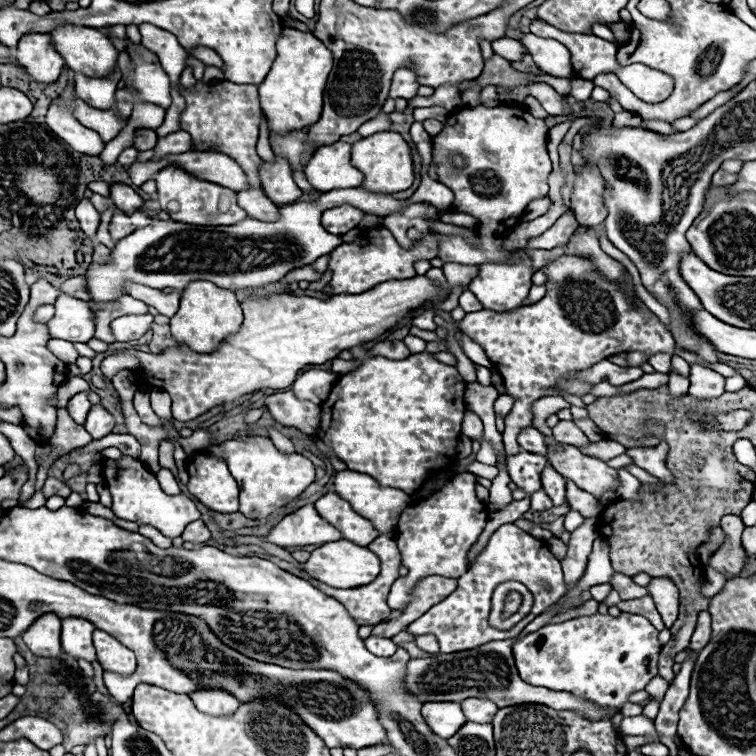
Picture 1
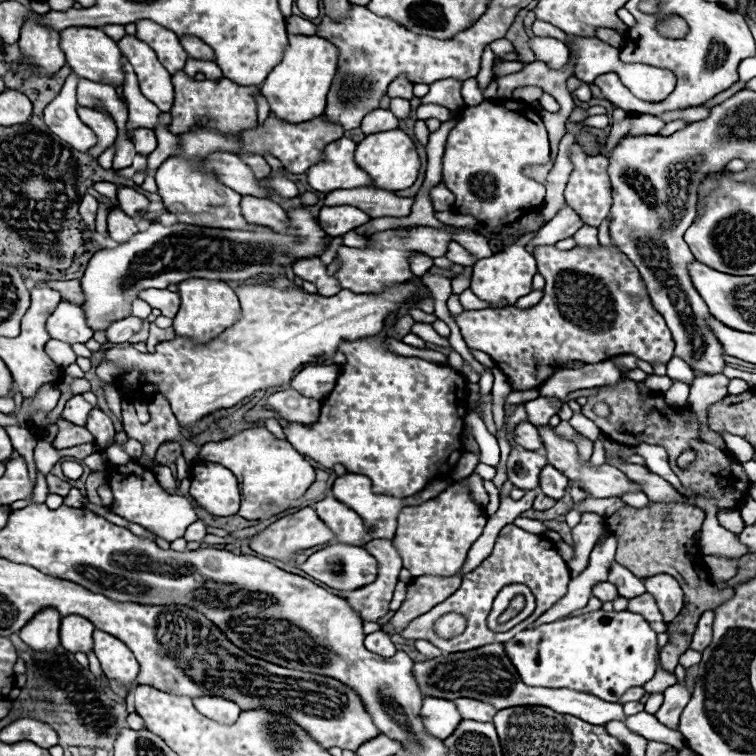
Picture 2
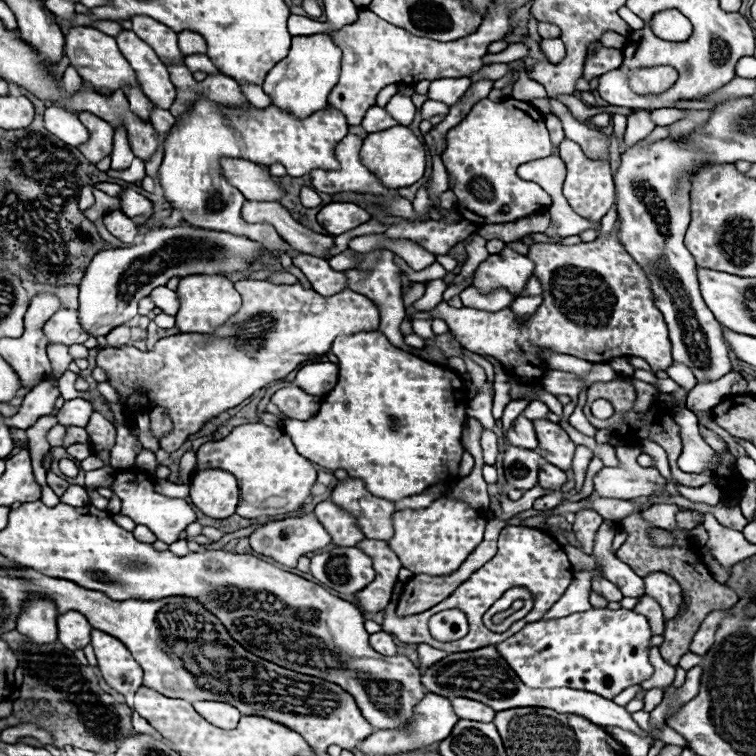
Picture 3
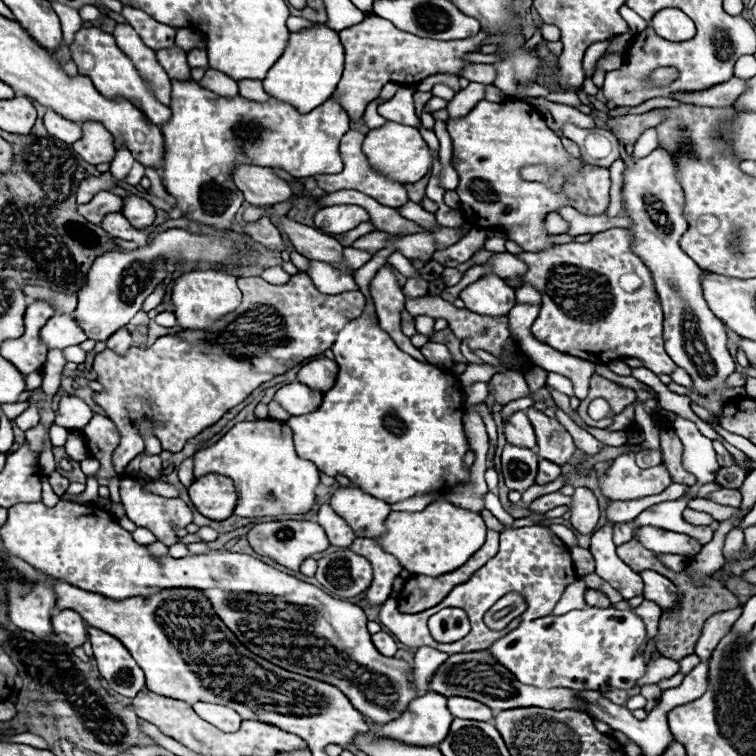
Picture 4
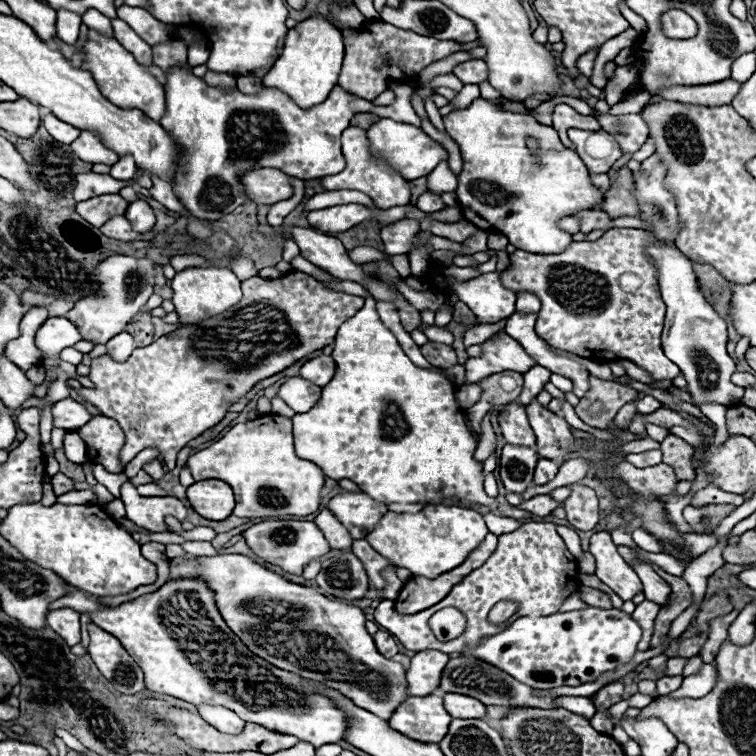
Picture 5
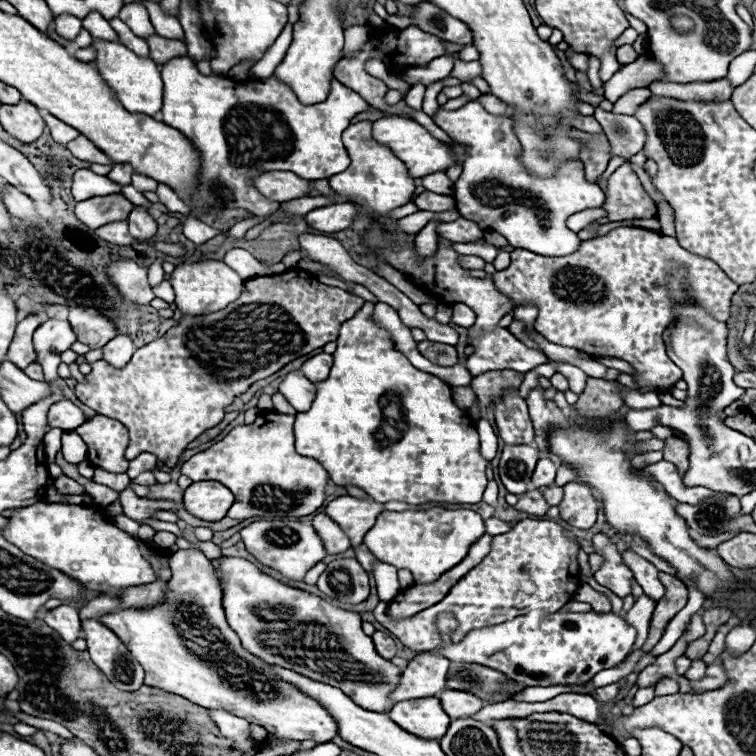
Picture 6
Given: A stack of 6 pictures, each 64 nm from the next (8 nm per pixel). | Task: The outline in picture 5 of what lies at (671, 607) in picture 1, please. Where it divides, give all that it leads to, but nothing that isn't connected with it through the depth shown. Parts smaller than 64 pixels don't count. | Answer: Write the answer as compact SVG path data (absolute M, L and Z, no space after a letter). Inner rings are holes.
M636 564L634 570L636 570L636 574L640 576L640 580L644 584L646 600L652 600L652 602L664 606L668 602L670 592L672 592L670 584L664 578L660 578L648 564Z

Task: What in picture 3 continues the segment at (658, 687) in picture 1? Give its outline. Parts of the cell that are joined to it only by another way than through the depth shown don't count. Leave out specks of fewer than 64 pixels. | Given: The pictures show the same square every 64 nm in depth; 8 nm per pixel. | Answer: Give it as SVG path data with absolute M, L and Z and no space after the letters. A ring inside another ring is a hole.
M652 648L652 650L650 650L650 662L652 662L652 666L654 666L654 674L652 674L652 678L644 680L640 686L642 686L644 690L670 686L670 684L674 682L674 666L666 664L666 662L662 660L658 648Z

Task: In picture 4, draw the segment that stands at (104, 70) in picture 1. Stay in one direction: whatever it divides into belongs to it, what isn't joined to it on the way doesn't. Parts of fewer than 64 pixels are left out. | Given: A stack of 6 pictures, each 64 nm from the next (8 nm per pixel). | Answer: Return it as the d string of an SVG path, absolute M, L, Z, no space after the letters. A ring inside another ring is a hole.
M80 28L74 36L74 42L70 44L70 56L76 62L78 72L82 76L88 76L100 94L104 94L108 98L122 96L126 100L138 100L142 104L142 110L148 116L148 120L156 126L164 126L172 118L170 108L162 106L154 98L154 94L148 90L148 84L140 78L138 70L132 66L130 58L124 56L122 50L116 46L112 34L106 34L100 28Z

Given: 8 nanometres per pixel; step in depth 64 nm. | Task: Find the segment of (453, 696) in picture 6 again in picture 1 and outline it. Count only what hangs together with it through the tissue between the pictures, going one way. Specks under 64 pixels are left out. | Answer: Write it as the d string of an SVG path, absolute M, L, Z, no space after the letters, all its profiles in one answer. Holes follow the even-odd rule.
M468 698L462 704L462 710L466 714L468 720L472 722L480 722L480 724L490 724L498 706L490 700L484 700L484 698Z

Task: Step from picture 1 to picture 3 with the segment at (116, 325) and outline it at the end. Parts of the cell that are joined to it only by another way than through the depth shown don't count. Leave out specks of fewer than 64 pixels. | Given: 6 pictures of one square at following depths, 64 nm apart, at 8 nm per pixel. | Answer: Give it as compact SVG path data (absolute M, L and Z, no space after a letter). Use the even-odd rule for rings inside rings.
M124 322L120 326L116 326L112 330L112 334L106 336L108 338L108 346L124 346L130 342L130 324Z

